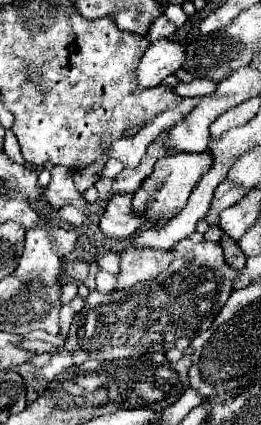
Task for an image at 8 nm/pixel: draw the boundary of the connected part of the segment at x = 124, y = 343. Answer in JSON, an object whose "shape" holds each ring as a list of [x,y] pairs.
{"shape":[[[182,240],[174,246],[172,252],[174,252],[172,264],[150,282],[134,284],[128,290],[114,290],[112,294],[100,294],[96,290],[90,292],[82,312],[74,316],[68,340],[64,342],[64,346],[60,346],[60,350],[70,352],[72,360],[76,364],[82,364],[88,358],[118,360],[118,358],[140,356],[146,352],[168,352],[174,346],[178,346],[178,350],[188,348],[194,336],[198,336],[200,332],[212,326],[214,318],[218,316],[218,312],[222,310],[222,306],[226,304],[232,292],[232,280],[240,272],[224,262],[222,248],[220,244],[214,242],[192,244],[190,240]]]}

